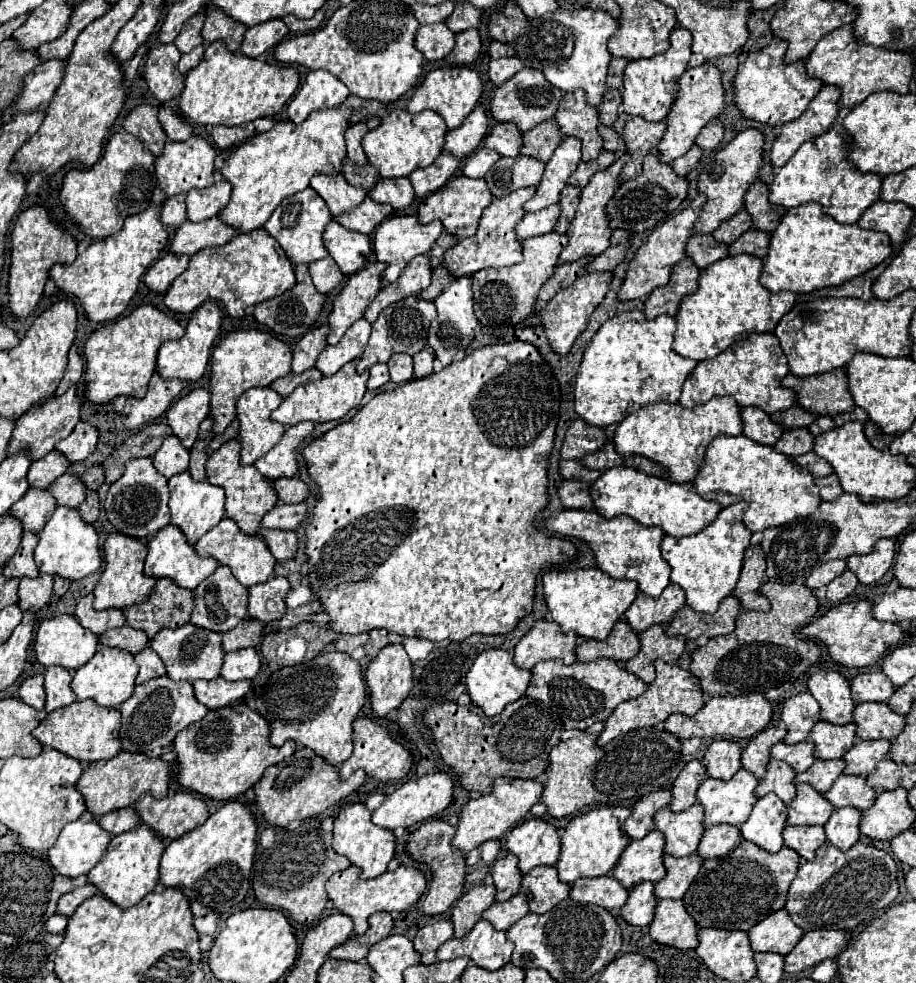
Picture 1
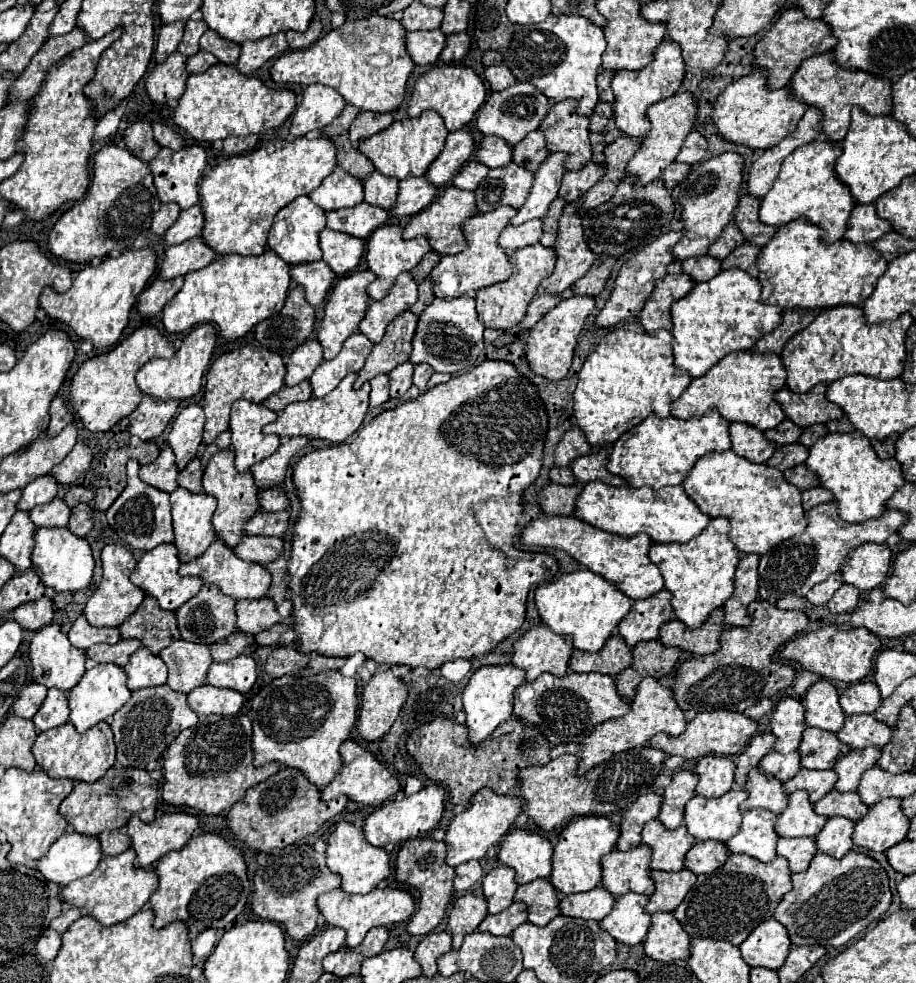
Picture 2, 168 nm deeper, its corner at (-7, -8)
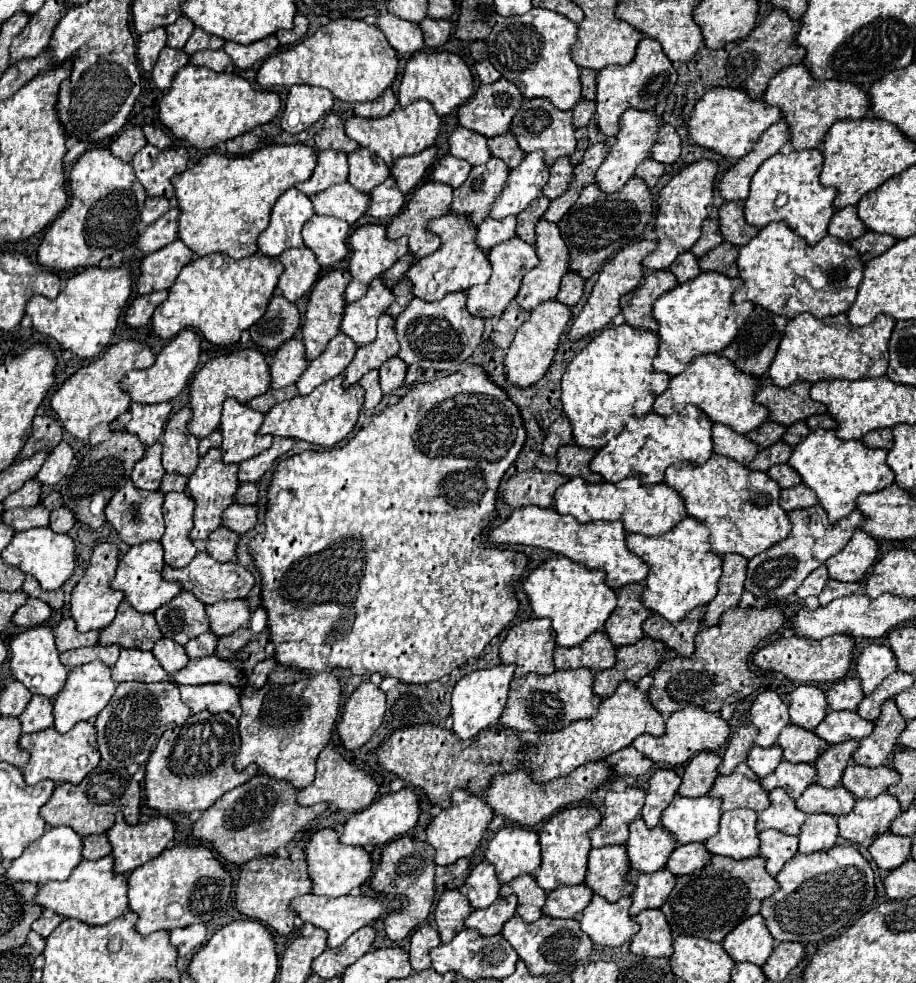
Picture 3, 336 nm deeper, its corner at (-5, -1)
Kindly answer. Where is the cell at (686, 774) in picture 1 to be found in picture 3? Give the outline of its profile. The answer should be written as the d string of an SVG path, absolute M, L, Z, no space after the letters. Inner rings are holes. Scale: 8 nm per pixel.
M668 768L656 770L656 774L650 778L650 786L646 790L646 802L642 808L642 818L648 828L654 828L660 822L660 814L676 796L678 786L680 786L680 776Z

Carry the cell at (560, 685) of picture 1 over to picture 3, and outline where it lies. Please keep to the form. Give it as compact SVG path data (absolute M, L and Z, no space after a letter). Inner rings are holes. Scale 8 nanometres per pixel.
M588 668L576 670L556 670L554 674L526 674L514 678L510 684L510 694L506 708L500 716L500 724L517 732L554 732L568 726L572 720L592 718L598 712L600 696L592 692L592 672Z

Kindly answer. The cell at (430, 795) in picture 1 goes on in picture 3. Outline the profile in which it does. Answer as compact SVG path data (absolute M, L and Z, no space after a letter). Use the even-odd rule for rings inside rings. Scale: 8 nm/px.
M402 788L394 794L384 794L378 800L374 800L368 808L364 808L362 812L352 814L346 824L344 824L344 832L340 834L340 842L342 844L354 844L354 846L382 846L388 844L392 840L396 840L398 836L406 834L408 830L412 830L418 822L418 798L410 788Z

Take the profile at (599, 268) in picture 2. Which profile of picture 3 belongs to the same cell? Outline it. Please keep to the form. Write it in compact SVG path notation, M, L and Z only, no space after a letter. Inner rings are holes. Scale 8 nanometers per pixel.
M566 272L562 276L560 290L558 290L554 300L562 302L566 306L574 306L580 300L580 296L582 296L582 288L584 288L584 280L580 280L580 276L574 274L574 272Z

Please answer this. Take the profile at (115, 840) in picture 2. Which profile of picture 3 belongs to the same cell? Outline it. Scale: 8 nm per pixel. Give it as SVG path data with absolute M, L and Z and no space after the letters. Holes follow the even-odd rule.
M94 834L84 838L84 848L82 848L82 858L84 860L100 860L110 854L110 842L106 840L106 834Z

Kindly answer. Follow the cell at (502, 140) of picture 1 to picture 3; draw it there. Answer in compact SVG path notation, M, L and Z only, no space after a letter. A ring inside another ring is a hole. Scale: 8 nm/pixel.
M456 128L448 136L448 150L450 150L450 156L468 160L472 166L478 166L478 164L486 164L492 158L486 142L488 138L476 132L470 132L466 128Z

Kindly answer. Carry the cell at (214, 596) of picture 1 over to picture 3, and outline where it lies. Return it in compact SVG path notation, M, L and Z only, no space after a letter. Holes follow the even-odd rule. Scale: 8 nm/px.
M180 592L168 604L160 606L154 612L154 618L160 624L162 636L172 638L178 644L186 644L190 638L208 632L206 606L190 592Z

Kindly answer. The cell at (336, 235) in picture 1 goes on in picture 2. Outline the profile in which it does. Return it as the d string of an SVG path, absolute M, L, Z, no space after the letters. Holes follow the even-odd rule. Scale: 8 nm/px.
M324 229L320 233L320 247L324 261L332 267L336 275L346 275L354 271L364 257L364 241L346 233Z

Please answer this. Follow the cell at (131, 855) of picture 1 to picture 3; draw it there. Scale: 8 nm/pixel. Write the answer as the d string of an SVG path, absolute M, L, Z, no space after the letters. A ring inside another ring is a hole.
M112 856L100 858L100 860L84 860L78 864L76 870L72 870L72 876L64 882L52 882L38 886L36 904L44 910L52 910L58 916L64 918L76 918L80 922L86 922L90 926L104 926L112 922L114 918L122 916L128 910L128 880L122 874L112 872Z

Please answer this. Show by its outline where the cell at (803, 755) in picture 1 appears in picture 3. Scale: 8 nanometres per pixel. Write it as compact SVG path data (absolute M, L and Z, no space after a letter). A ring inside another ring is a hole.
M754 746L754 748L748 752L748 758L746 758L746 764L748 764L760 778L768 776L780 762L782 762L782 754L780 754L780 748L778 748L778 746L770 746L770 748Z

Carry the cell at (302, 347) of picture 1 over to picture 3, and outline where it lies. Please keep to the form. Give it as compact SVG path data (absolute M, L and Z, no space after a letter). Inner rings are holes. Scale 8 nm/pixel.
M292 338L284 342L270 364L270 388L280 390L290 384L294 384L304 368L308 366L308 360L304 356L304 344L298 338Z

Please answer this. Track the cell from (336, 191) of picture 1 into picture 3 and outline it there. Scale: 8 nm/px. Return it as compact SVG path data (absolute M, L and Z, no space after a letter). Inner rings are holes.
M318 150L318 160L312 172L312 178L296 184L296 188L306 196L312 196L334 184L346 182L346 178L348 178L346 154L340 150Z

